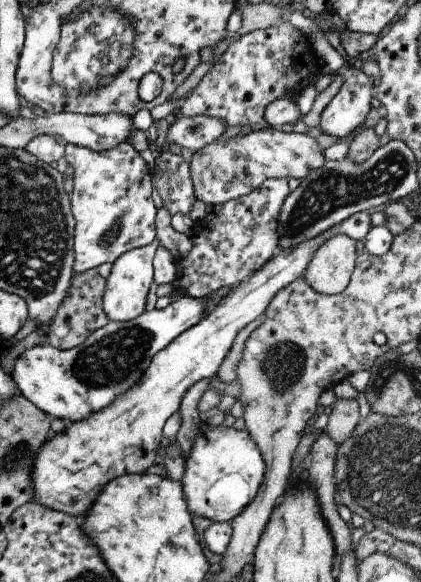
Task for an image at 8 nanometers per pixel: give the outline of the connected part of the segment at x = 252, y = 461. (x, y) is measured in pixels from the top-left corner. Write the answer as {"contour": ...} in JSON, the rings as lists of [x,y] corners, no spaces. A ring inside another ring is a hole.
{"contour":[[[202,422],[194,439],[190,457],[185,460],[184,475],[180,482],[192,516],[200,515],[200,517],[206,517],[214,522],[229,522],[238,517],[240,513],[244,513],[246,507],[252,503],[252,499],[256,497],[256,493],[264,481],[264,473],[266,473],[266,465],[260,449],[246,429],[224,427],[222,424],[213,427]]]}

